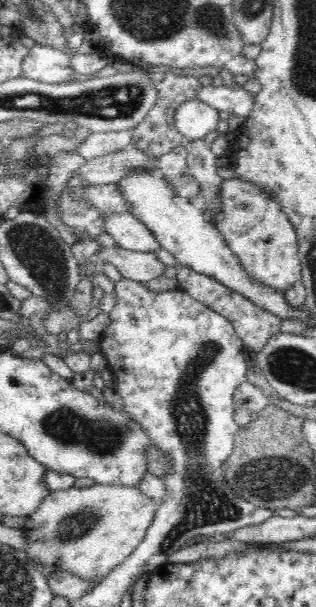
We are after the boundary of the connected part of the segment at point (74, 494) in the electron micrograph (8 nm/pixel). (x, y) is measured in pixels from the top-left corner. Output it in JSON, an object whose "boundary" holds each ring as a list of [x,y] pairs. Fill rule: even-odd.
{"boundary":[[[95,484],[86,489],[72,487],[57,490],[26,520],[23,529],[26,538],[26,556],[49,578],[52,574],[68,573],[78,579],[94,584],[96,577],[105,578],[112,570],[120,567],[136,551],[155,517],[153,501],[139,491],[116,485]]]}

